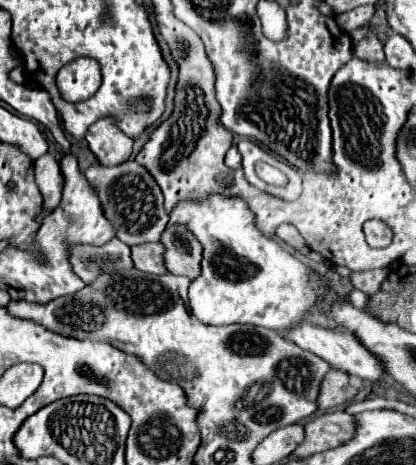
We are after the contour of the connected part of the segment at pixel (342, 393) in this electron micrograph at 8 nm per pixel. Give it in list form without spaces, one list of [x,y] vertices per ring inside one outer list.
[[[331,370],[323,380],[323,390],[319,394],[319,410],[331,410],[347,404],[357,396],[357,388],[349,384],[349,374],[341,370]]]

